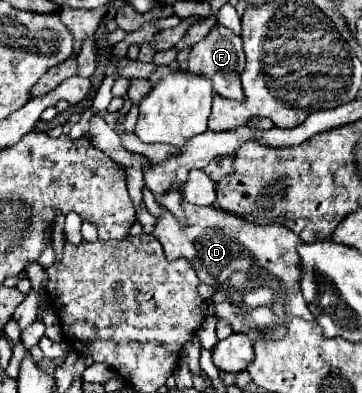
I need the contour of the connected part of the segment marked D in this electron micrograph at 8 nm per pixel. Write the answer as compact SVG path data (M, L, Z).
M182 200L182 208L186 216L184 224L164 206L160 206L162 216L154 224L152 234L160 240L166 260L188 258L196 264L198 278L210 286L218 286L218 282L226 284L230 274L236 270L250 270L250 276L260 280L260 286L268 286L284 300L284 314L288 318L300 316L304 320L314 320L300 292L300 262L296 262L296 244L300 244L300 238L292 234L292 230L280 224L256 226L252 222L244 222L238 214L216 208L214 204L194 206Z

